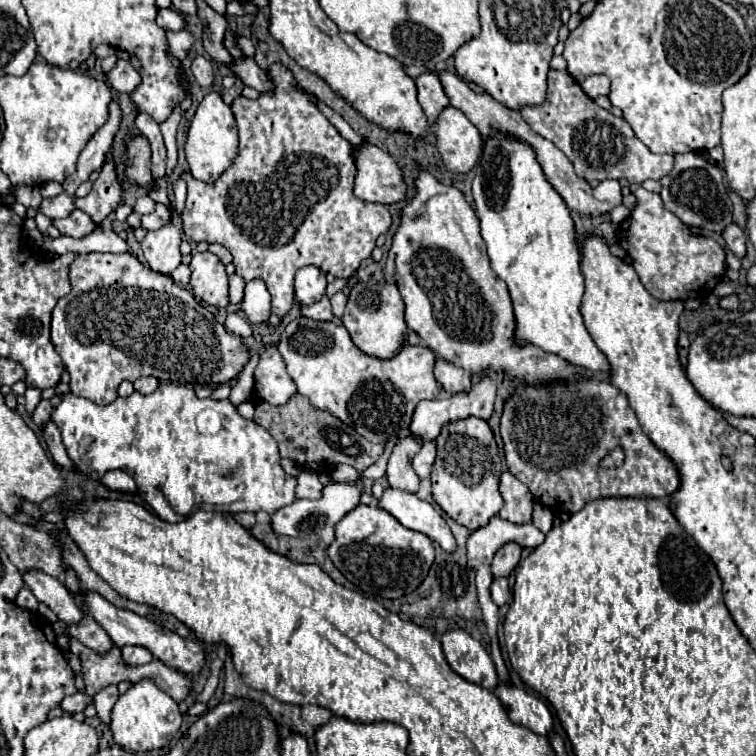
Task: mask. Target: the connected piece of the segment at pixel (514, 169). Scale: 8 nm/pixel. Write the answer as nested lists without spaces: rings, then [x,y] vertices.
[[[502,134],[488,138],[484,144],[484,154],[476,166],[472,194],[474,194],[476,214],[480,218],[482,238],[488,246],[492,270],[508,284],[508,292],[512,298],[514,322],[516,322],[512,342],[516,346],[534,344],[544,352],[556,354],[566,362],[570,362],[572,366],[578,366],[590,374],[592,372],[610,374],[610,362],[606,354],[602,354],[596,348],[578,310],[584,294],[584,278],[580,272],[580,250],[576,244],[574,222],[570,218],[566,202],[546,182],[540,164],[534,158],[532,148],[524,142],[516,142]]]

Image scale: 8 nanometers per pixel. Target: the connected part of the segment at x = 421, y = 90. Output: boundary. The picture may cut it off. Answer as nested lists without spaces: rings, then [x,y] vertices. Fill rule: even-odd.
[[[428,70],[428,72],[420,74],[414,82],[416,82],[416,88],[418,88],[418,102],[424,108],[430,124],[434,124],[440,110],[444,110],[448,106],[448,98],[444,94],[440,76],[438,76],[438,72]]]

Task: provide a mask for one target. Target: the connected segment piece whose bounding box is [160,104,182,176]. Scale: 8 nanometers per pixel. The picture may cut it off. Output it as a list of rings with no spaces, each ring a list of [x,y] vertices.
[[[180,104],[174,108],[174,112],[170,114],[170,118],[166,122],[160,124],[160,130],[162,130],[162,136],[164,136],[164,142],[166,142],[166,150],[168,150],[168,164],[166,164],[166,176],[170,176],[174,172],[174,166],[176,166],[176,128],[178,128],[178,122],[182,118],[182,108]]]

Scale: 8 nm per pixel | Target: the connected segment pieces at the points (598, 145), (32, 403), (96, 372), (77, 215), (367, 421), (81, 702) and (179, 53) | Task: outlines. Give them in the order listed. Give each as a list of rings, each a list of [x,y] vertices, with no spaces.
[[[550,70],[546,102],[540,106],[526,106],[520,114],[536,134],[544,136],[566,154],[580,178],[626,178],[630,184],[642,184],[644,180],[660,180],[674,168],[674,156],[652,154],[632,134],[632,128],[624,118],[616,118],[608,110],[600,108],[584,94],[580,84],[568,72]]]
[[[28,388],[26,394],[24,394],[24,398],[26,398],[26,412],[32,416],[34,408],[36,408],[38,402],[40,402],[40,390],[36,390],[36,388]]]
[[[124,252],[124,254],[78,254],[76,260],[70,264],[70,284],[72,284],[72,290],[70,294],[66,294],[64,298],[58,300],[58,304],[54,306],[52,310],[52,344],[56,348],[56,352],[60,354],[62,362],[66,364],[66,370],[70,374],[70,390],[72,394],[80,396],[80,398],[86,398],[94,404],[100,404],[100,406],[106,406],[106,404],[112,404],[118,394],[118,386],[122,380],[138,380],[142,376],[154,376],[158,378],[160,382],[184,382],[184,384],[192,384],[192,386],[200,386],[204,382],[204,386],[214,386],[214,384],[224,384],[224,382],[230,382],[234,380],[242,370],[244,366],[250,362],[250,356],[248,352],[242,350],[244,346],[244,340],[232,332],[228,332],[216,318],[214,314],[202,306],[200,302],[196,302],[194,294],[186,288],[180,288],[176,286],[176,282],[170,278],[170,276],[164,276],[164,274],[156,274],[152,272],[148,266],[140,264],[140,260],[130,254],[130,252]]]
[[[72,210],[66,218],[52,220],[52,226],[56,226],[64,236],[72,238],[82,238],[96,228],[96,224],[82,210]]]
[[[298,316],[282,332],[278,350],[298,394],[306,396],[316,408],[352,426],[374,444],[386,446],[392,438],[408,436],[416,404],[436,400],[438,396],[438,384],[432,374],[436,356],[426,346],[404,346],[396,358],[380,360],[360,352],[342,324]]]
[[[76,692],[72,696],[66,696],[60,704],[62,712],[68,712],[68,714],[76,714],[76,712],[84,712],[84,708],[92,702],[92,696],[88,694],[82,694],[82,692]]]
[[[186,30],[168,32],[166,40],[168,40],[168,46],[170,46],[174,56],[181,61],[189,55],[194,42],[193,37]]]

